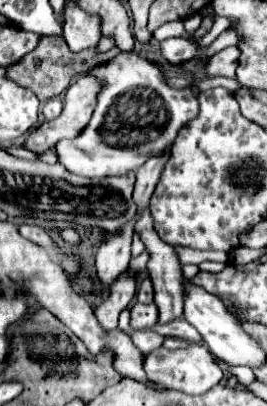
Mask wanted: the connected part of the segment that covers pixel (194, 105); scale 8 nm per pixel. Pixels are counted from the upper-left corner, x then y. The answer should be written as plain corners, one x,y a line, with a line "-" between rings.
134,51
96,65
88,75
102,83
96,111
76,139
64,139
56,145
60,163
76,175
106,177
136,171
150,157
168,149
182,125
198,115
198,97
192,87
170,87
160,67

